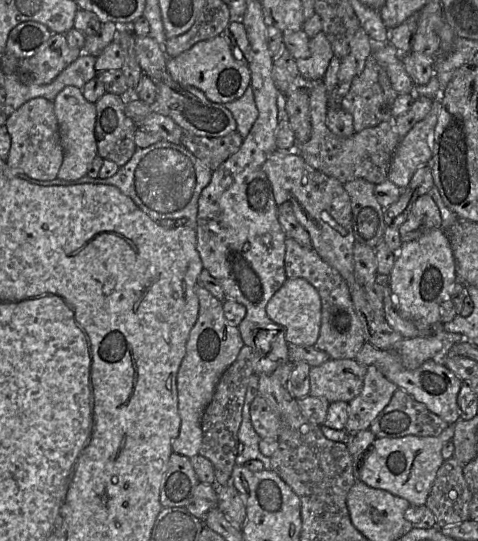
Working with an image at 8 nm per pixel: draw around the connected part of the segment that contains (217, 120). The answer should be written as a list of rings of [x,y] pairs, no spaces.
[[[167,71],[164,72],[162,79],[155,83],[156,100],[149,105],[151,111],[169,116],[185,133],[216,138],[236,131],[237,124],[231,112],[223,104],[210,101],[201,90],[177,83]]]

